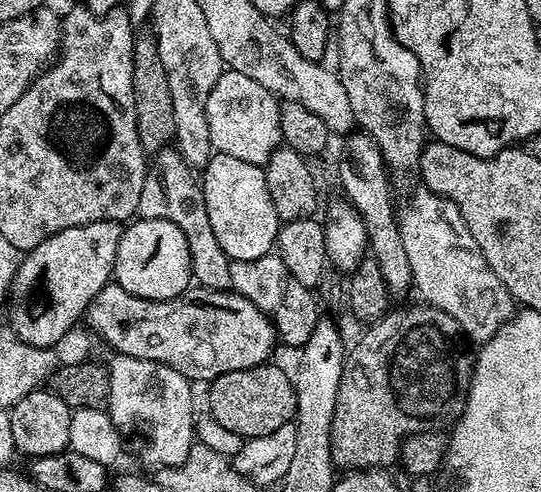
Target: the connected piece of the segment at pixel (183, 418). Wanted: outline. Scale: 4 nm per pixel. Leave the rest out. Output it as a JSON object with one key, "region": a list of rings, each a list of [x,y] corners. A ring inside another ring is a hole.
{"region":[[[112,354],[111,361],[107,363],[109,370],[108,382],[111,385],[111,391],[108,393],[107,412],[112,422],[115,423],[124,438],[135,437],[135,451],[139,458],[147,465],[153,465],[154,468],[165,468],[167,466],[177,466],[186,461],[187,452],[195,443],[195,412],[193,413],[193,385],[187,378],[175,371],[174,368],[167,367],[166,364],[155,363],[154,360],[135,359],[134,356],[123,356],[121,354]]]}

